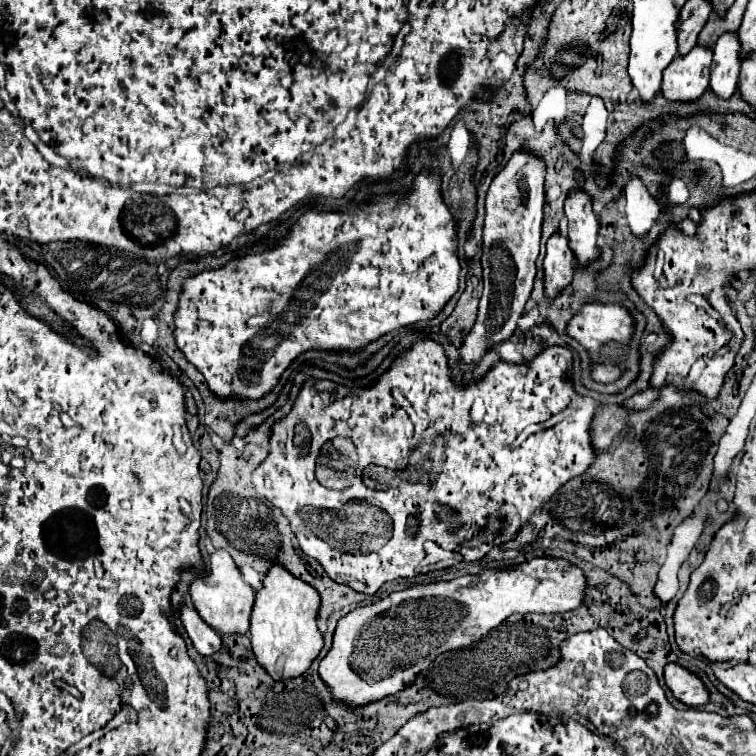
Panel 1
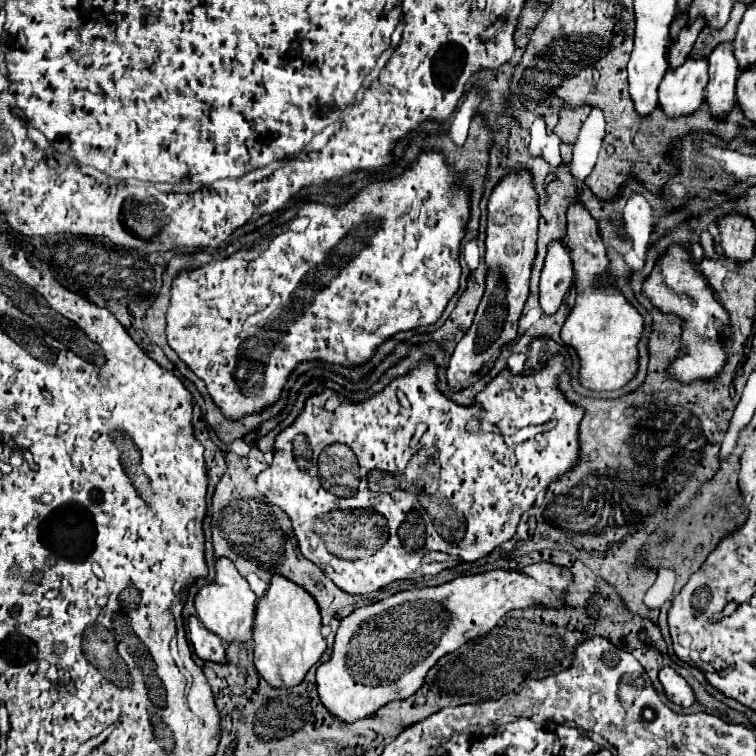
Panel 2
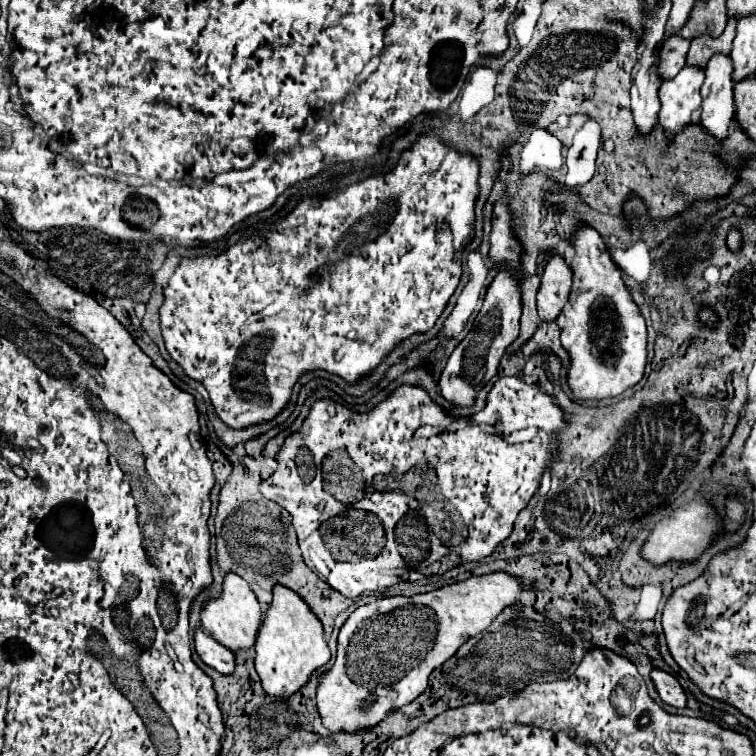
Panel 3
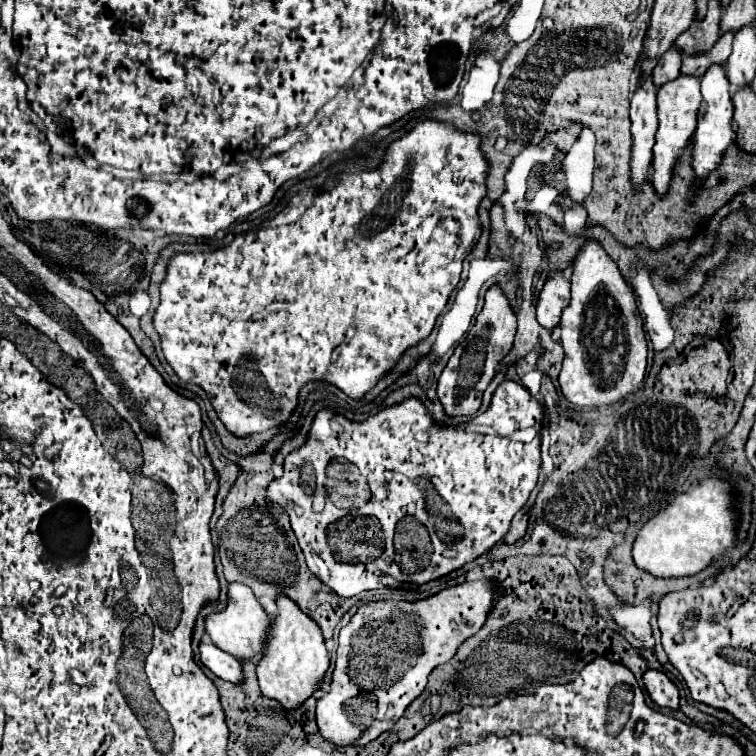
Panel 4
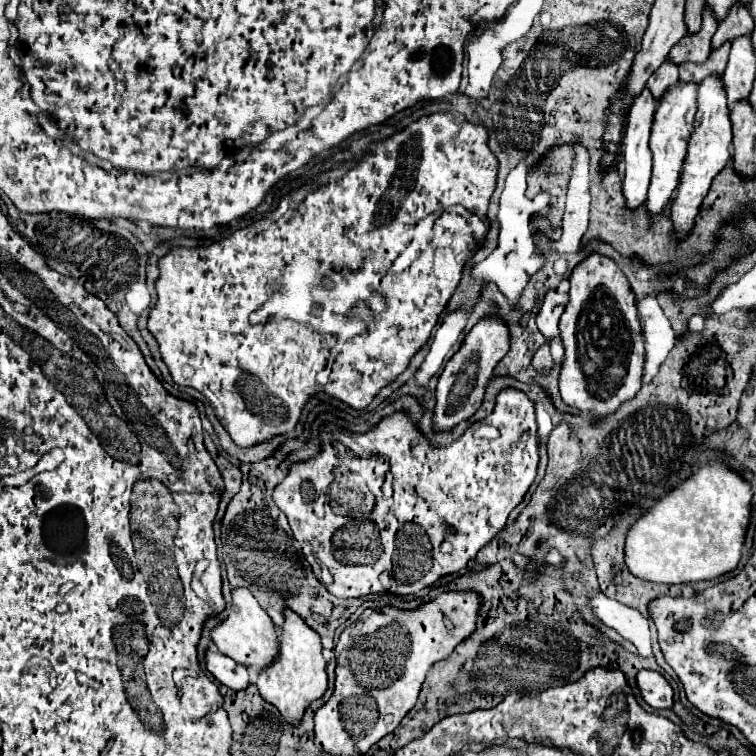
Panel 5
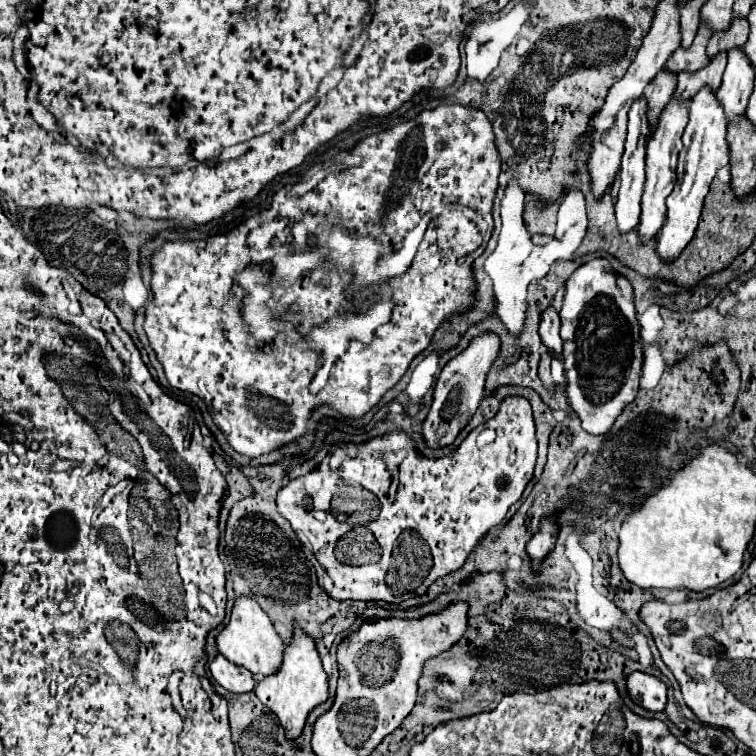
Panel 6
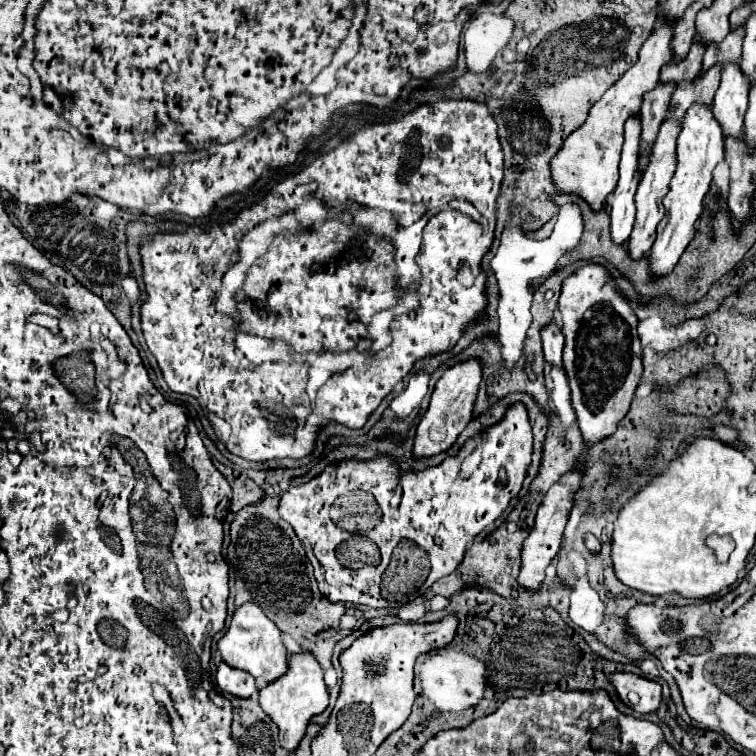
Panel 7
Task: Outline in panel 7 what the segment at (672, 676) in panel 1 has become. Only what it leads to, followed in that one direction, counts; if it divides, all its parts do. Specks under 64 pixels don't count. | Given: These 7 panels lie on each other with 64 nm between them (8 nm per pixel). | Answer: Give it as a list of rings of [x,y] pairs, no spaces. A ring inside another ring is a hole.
[[[626,672],[610,674],[608,680],[614,686],[620,702],[632,708],[634,712],[640,712],[640,714],[654,712],[662,702],[662,688],[652,680],[640,678],[636,674],[626,674]]]

